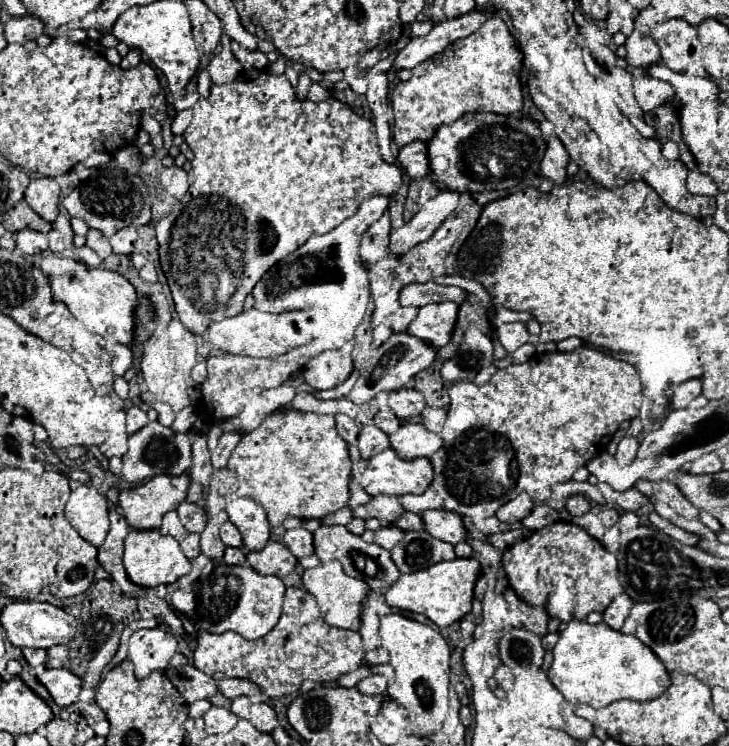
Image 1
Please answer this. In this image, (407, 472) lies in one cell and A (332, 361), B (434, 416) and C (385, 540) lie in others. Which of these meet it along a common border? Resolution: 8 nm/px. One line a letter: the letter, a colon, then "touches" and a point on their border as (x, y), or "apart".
A: apart
B: apart
C: apart

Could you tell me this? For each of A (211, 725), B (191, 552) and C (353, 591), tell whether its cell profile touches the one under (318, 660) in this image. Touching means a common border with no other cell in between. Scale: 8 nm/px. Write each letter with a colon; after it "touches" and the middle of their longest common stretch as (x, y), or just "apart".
A: apart
B: apart
C: touches (319, 612)

